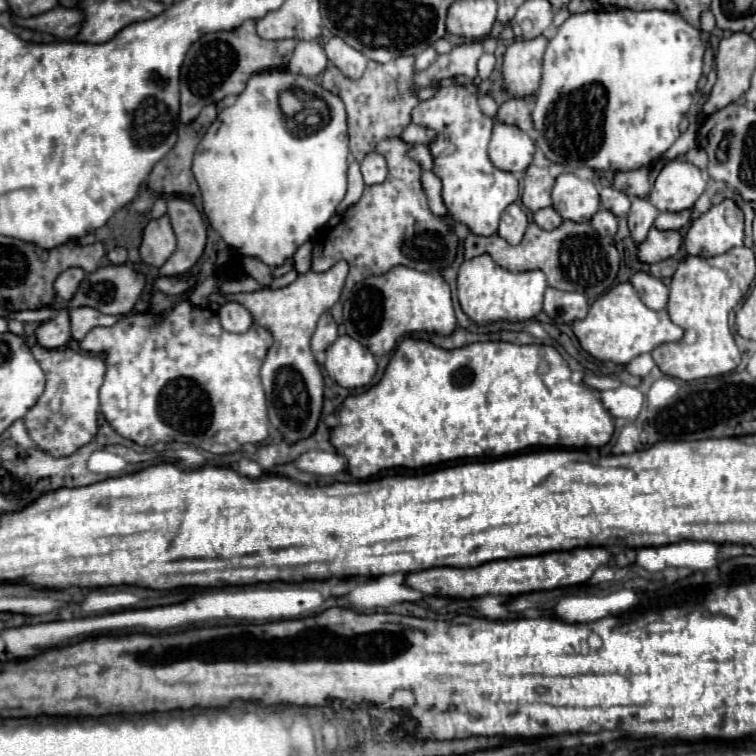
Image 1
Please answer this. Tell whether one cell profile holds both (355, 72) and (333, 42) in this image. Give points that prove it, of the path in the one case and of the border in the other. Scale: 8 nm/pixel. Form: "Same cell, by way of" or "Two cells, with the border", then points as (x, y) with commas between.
Same cell, by way of (342, 61)

